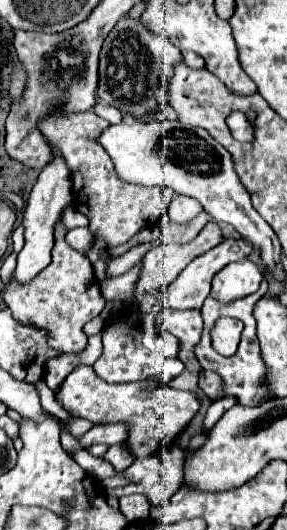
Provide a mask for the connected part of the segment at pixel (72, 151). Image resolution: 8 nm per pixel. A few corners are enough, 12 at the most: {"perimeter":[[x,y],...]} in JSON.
{"perimeter":[[94,112],[38,128],[72,172],[74,208],[108,248],[130,242],[172,190],[122,182]]}

